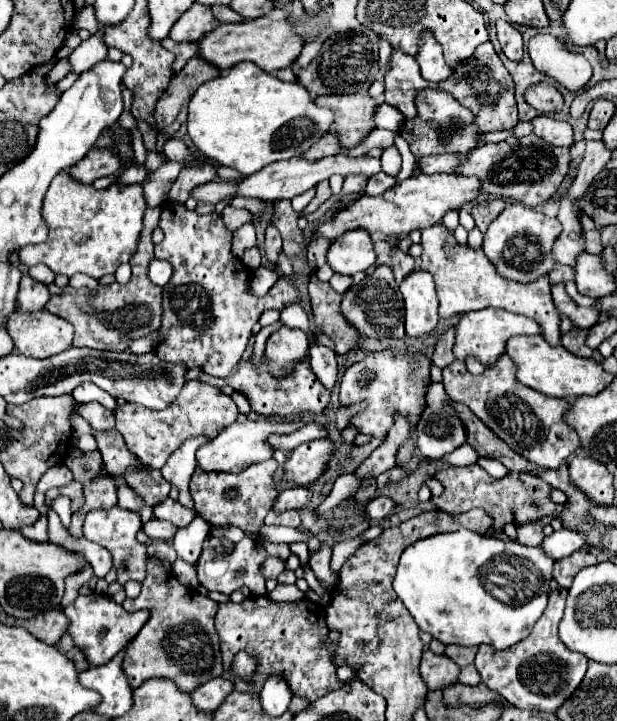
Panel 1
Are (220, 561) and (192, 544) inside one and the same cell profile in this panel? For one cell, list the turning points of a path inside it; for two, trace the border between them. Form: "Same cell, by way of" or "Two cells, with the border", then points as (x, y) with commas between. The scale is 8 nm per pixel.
Two cells, with the border (195, 566), (198, 563), (200, 556), (202, 555), (204, 542), (206, 541), (206, 538), (210, 535)

